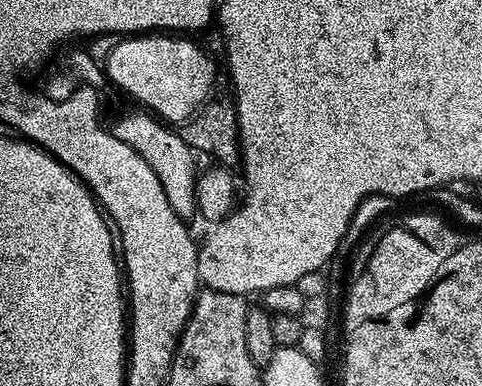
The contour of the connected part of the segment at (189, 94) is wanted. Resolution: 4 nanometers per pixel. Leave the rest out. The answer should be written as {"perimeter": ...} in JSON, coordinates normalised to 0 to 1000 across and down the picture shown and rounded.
{"perimeter":[[[295,88],[284,106],[247,119],[230,145],[230,197],[255,212],[257,246],[293,264],[351,321],[378,321],[411,293],[438,251],[446,161],[405,109],[363,88]]]}

